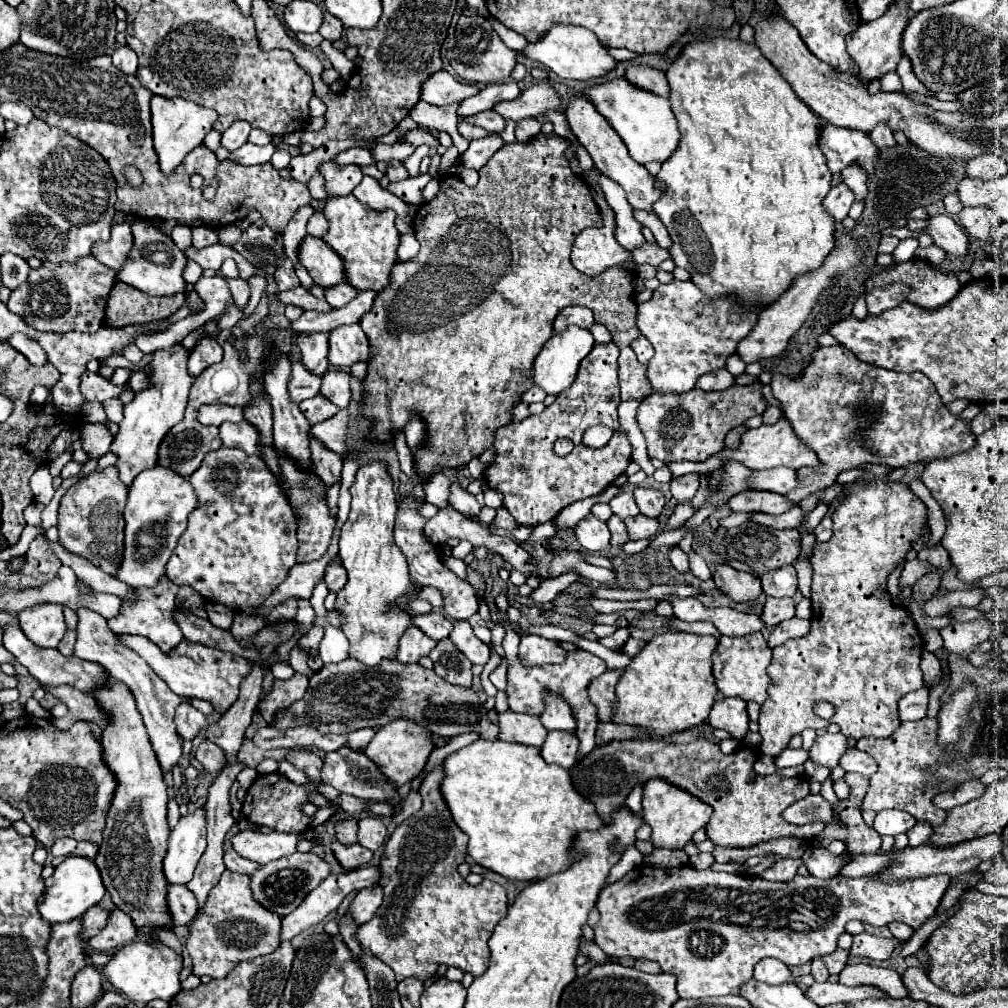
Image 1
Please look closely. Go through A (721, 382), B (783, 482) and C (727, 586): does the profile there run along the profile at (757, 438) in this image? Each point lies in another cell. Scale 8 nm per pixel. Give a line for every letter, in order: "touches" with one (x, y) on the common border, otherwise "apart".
A: apart
B: touches (777, 466)
C: apart

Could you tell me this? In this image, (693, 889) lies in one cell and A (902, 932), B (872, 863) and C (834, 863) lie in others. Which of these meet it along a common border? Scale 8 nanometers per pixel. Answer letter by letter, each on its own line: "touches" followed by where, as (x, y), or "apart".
A: touches (904, 923)
B: touches (853, 877)
C: touches (823, 878)

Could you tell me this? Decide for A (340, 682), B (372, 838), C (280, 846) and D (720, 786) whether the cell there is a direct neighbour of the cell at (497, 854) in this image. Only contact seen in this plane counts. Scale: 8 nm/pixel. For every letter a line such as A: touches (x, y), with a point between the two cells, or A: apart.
A: touches (488, 739)
B: apart
C: apart
D: touches (584, 797)

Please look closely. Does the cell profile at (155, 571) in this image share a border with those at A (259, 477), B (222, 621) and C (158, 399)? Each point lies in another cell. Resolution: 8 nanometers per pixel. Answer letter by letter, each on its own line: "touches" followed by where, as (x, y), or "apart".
A: touches (186, 526)
B: apart
C: touches (140, 472)

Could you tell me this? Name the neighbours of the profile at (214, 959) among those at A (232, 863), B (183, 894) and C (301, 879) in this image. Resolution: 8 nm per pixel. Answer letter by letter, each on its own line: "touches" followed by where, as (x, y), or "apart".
A: touches (237, 872)
B: touches (194, 916)
C: touches (259, 901)

